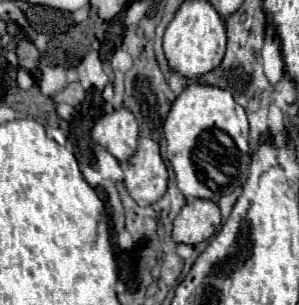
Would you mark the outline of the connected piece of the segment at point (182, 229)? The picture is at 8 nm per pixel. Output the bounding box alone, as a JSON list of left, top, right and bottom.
[173,200,221,244]

